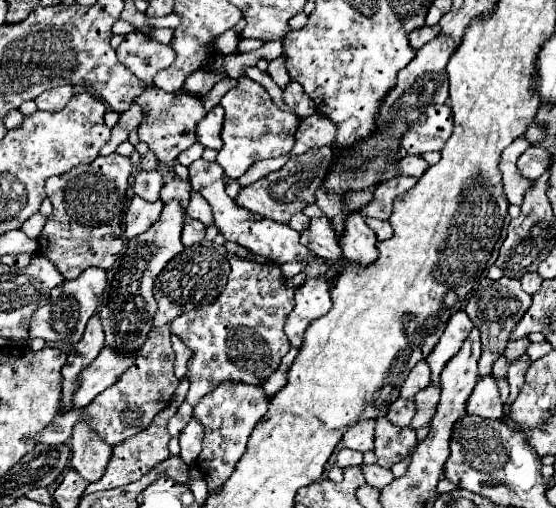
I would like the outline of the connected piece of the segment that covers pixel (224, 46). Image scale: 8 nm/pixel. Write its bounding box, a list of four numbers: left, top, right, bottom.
[213,27,241,55]

